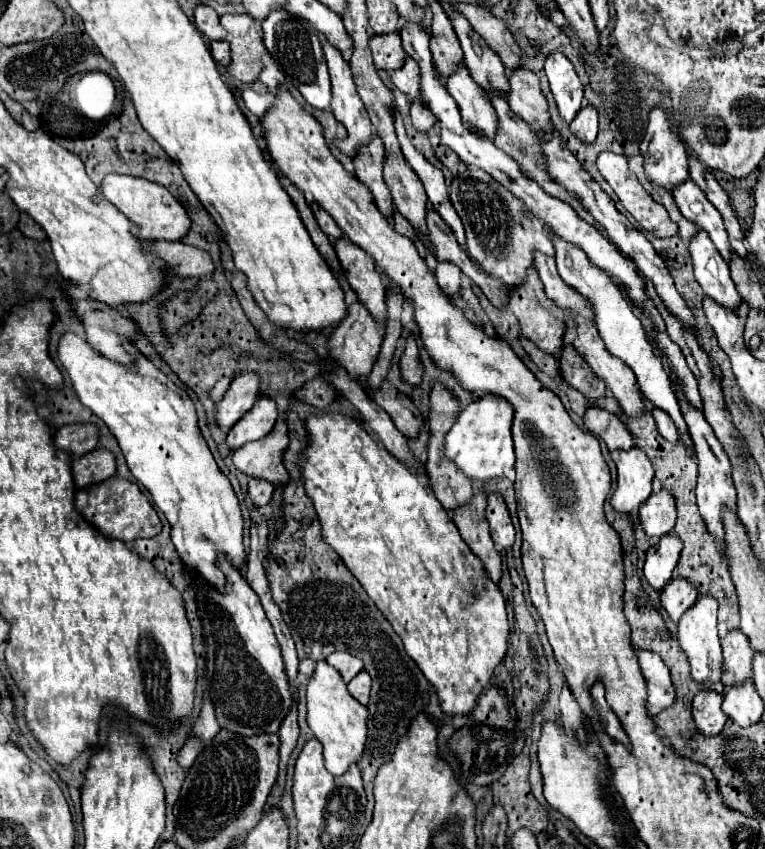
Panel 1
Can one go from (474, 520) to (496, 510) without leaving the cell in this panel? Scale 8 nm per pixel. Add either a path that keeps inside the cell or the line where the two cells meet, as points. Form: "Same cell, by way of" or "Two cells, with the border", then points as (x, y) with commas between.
Two cells, with the border (487, 496), (487, 506), (485, 509), (486, 520), (489, 524), (492, 540), (494, 541), (494, 544), (497, 546), (497, 549), (500, 550)

